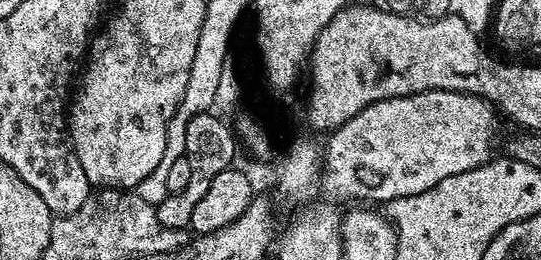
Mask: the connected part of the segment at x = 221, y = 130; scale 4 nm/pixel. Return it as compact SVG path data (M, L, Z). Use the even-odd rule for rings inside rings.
M205 112L195 114L186 124L186 148L184 157L190 160L190 184L177 194L169 194L156 205L156 221L161 222L166 228L178 228L179 230L190 227L190 216L194 216L194 204L202 200L206 188L210 188L210 180L218 176L218 172L229 169L236 158L236 146L238 147L238 134L231 130L229 123L223 118Z

